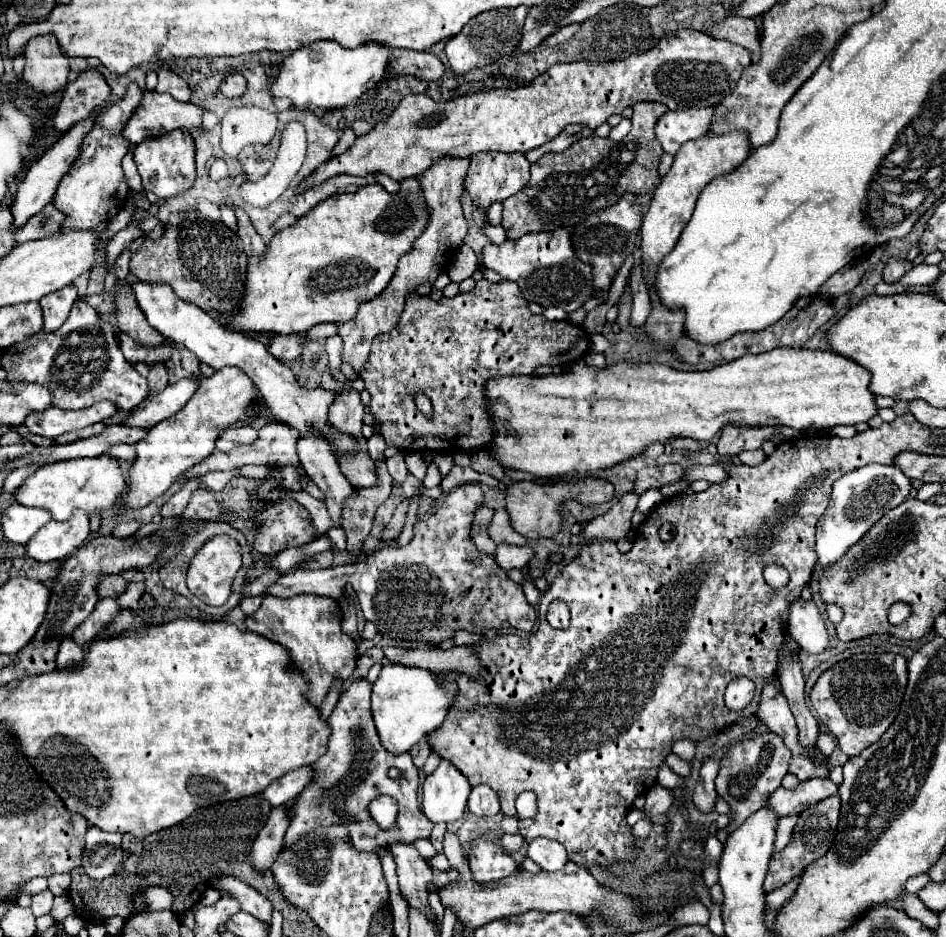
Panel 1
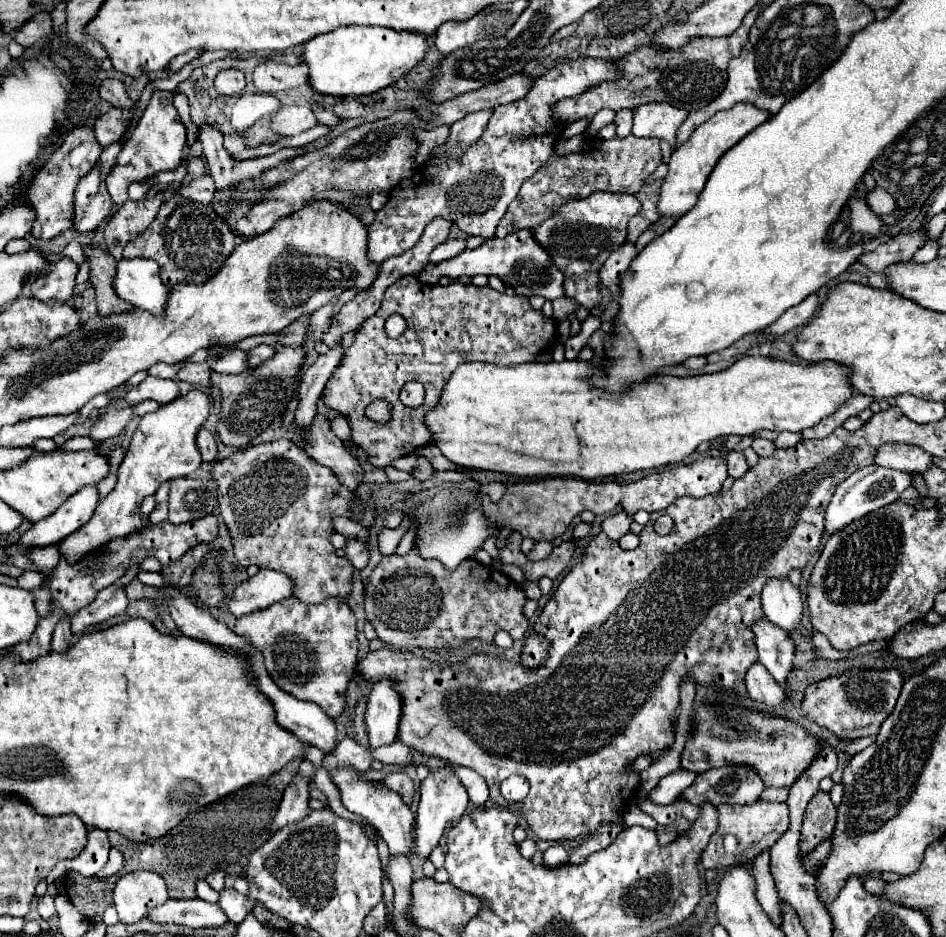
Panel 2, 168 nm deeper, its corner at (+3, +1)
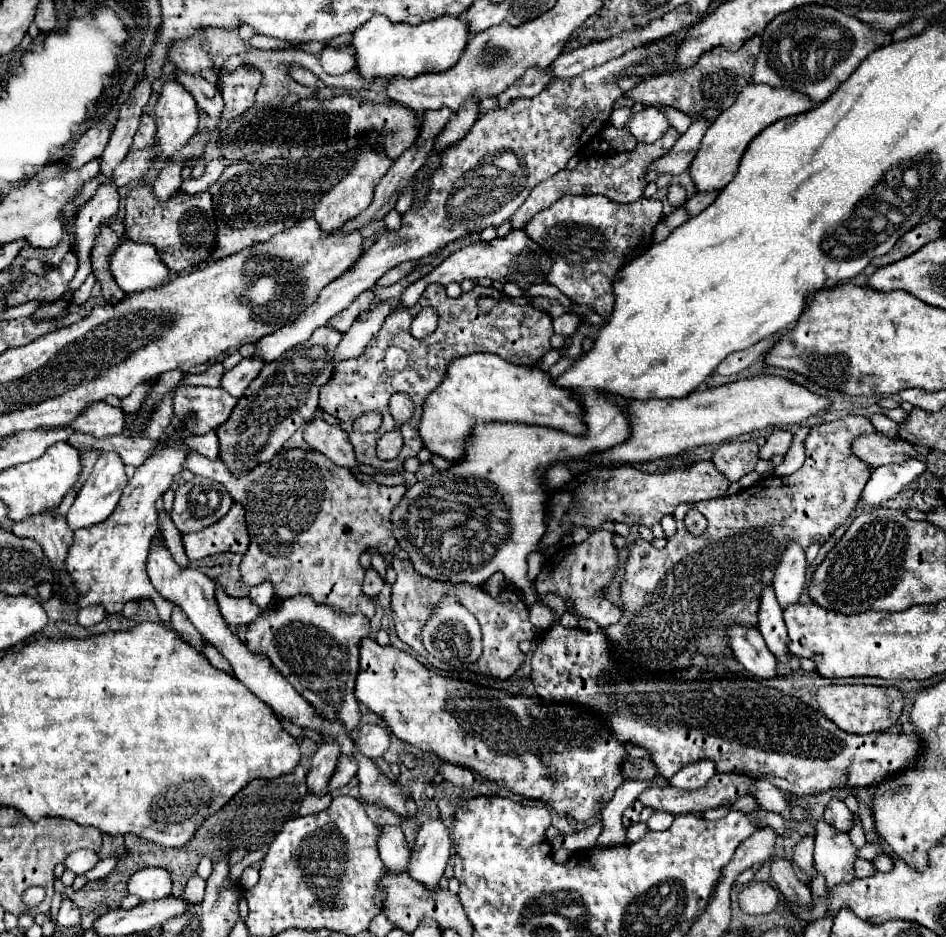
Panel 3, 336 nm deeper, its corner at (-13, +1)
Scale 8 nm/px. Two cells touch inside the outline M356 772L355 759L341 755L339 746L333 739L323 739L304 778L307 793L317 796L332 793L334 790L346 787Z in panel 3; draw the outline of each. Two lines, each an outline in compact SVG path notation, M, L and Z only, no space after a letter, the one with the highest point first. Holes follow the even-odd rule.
M323 739L322 744L312 758L309 772L304 778L307 793L317 794L317 796L329 793L331 778L337 768L337 761L340 755L339 746L336 745L333 739Z
M340 755L337 761L337 768L331 778L331 788L329 793L339 788L346 787L351 779L354 778L357 772L355 759L348 758L347 755Z

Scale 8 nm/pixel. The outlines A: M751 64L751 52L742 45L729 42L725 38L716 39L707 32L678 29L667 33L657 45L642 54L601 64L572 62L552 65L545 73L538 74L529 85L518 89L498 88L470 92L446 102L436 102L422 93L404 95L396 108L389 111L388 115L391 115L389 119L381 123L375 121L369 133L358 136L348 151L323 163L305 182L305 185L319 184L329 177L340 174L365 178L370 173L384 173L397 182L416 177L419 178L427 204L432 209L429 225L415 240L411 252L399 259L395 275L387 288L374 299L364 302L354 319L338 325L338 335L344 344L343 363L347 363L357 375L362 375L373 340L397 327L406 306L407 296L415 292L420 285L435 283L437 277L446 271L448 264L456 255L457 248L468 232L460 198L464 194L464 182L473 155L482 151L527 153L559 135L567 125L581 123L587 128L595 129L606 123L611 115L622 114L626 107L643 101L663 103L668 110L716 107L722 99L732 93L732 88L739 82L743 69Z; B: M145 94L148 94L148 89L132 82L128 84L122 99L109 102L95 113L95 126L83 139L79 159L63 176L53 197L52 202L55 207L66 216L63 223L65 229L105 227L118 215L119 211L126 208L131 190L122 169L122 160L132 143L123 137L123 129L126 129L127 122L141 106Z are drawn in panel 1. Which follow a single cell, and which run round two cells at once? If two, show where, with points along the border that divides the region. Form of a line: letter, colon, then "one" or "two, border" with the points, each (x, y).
A: two, border (469, 158), (441, 158), (417, 177)
B: one

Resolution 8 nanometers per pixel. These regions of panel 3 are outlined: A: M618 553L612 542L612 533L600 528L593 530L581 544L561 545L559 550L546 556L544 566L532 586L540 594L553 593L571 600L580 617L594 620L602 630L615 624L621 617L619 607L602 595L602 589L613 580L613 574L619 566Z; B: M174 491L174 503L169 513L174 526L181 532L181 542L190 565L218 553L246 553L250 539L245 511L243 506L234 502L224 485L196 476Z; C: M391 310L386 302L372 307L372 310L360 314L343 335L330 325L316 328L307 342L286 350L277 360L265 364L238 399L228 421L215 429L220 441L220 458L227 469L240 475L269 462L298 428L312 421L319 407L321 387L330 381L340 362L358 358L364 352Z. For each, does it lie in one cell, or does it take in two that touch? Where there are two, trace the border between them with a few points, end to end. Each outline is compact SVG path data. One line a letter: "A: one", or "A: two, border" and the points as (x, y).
A: one
B: two, border (234, 502), (213, 523), (197, 531), (181, 533)
C: two, border (343, 335), (334, 348), (332, 359), (332, 366), (334, 368)

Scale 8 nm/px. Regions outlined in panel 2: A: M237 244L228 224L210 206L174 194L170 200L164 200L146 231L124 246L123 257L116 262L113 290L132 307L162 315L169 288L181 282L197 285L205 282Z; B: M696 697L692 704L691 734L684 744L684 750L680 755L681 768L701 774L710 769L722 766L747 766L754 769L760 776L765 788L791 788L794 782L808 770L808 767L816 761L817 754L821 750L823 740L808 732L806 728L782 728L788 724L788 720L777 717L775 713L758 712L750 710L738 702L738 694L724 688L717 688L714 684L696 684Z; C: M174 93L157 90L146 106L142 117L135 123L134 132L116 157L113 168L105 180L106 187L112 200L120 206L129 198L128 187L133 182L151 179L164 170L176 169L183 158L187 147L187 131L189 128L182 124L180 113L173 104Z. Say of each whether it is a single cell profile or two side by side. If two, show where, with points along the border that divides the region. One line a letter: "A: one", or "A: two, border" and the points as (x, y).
A: two, border (123, 257), (147, 257), (154, 260), (159, 267), (161, 281), (168, 289)
B: one
C: one

